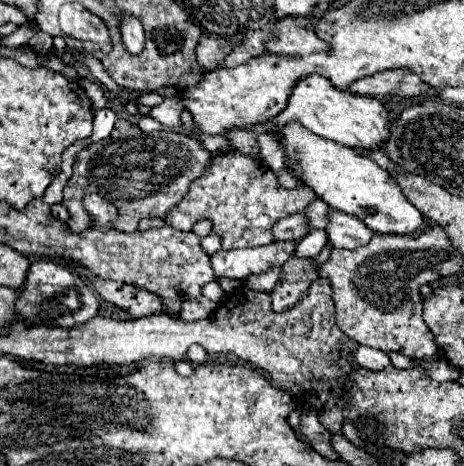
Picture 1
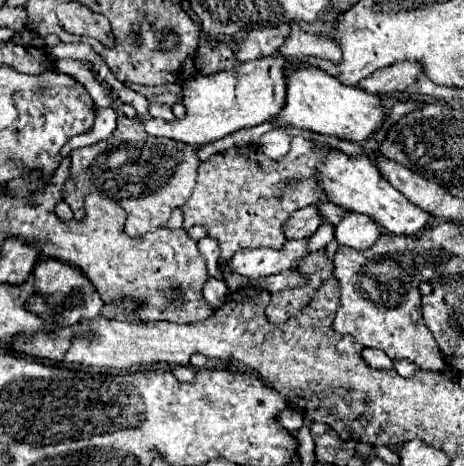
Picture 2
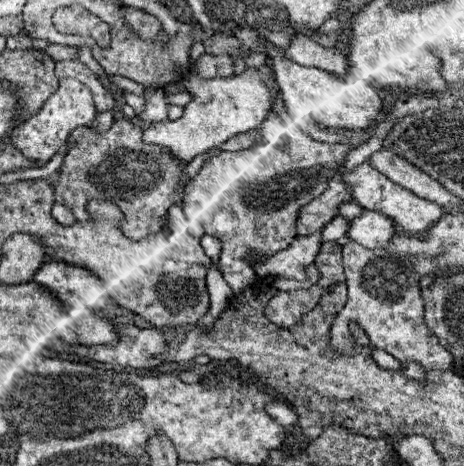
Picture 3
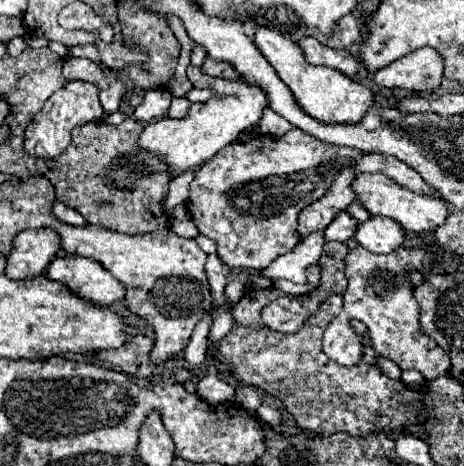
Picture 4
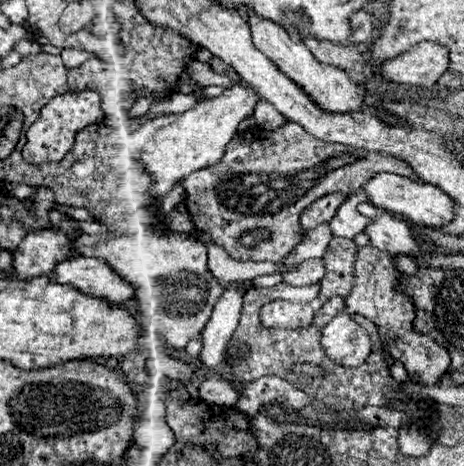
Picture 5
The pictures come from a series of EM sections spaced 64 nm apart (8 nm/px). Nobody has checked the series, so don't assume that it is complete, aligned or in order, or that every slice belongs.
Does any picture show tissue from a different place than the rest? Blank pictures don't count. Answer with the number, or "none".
none

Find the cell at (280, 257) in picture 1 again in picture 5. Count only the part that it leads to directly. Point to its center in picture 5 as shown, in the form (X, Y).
(315, 245)

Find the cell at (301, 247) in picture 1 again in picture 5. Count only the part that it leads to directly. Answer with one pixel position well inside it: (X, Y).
(348, 223)

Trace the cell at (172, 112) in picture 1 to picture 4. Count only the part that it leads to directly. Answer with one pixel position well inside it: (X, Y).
(156, 103)

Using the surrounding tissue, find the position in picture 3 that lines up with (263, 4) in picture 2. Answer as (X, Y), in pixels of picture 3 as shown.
(260, 7)

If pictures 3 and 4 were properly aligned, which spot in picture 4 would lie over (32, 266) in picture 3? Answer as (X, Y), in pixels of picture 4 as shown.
(35, 263)

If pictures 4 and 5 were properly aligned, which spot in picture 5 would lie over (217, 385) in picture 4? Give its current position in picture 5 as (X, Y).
(217, 382)

